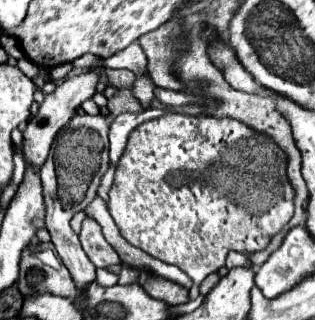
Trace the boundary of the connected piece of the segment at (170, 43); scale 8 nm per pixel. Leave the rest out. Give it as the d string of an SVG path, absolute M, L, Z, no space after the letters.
M172 19L170 23L164 23L156 31L142 35L140 37L140 47L144 49L148 57L148 73L154 81L156 87L164 89L174 89L180 91L182 83L174 77L170 63L174 59L174 51L182 47L174 37L180 33L180 21L182 19Z

